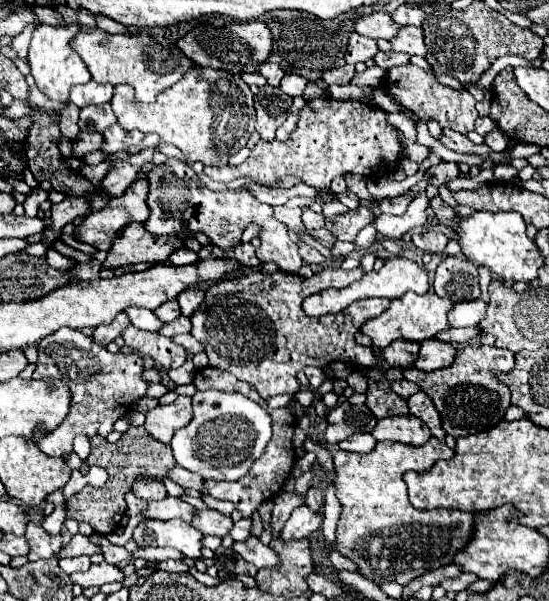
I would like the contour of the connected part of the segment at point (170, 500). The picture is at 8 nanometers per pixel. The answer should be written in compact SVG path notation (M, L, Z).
M165 497L163 501L149 501L141 513L143 517L147 519L175 519L175 517L181 517L183 521L191 521L193 517L193 507L177 497Z

